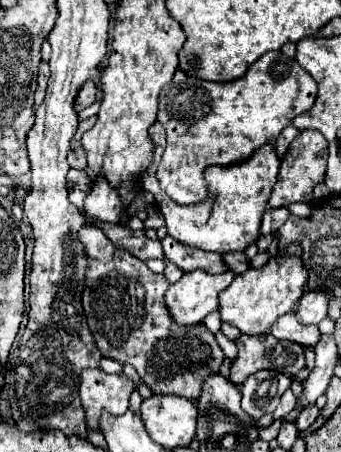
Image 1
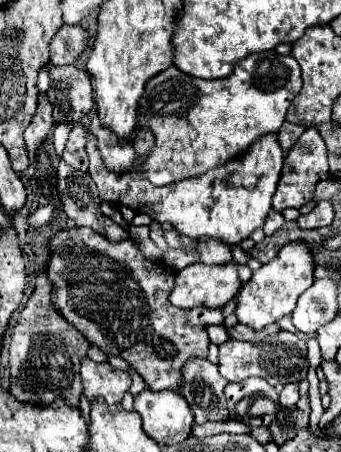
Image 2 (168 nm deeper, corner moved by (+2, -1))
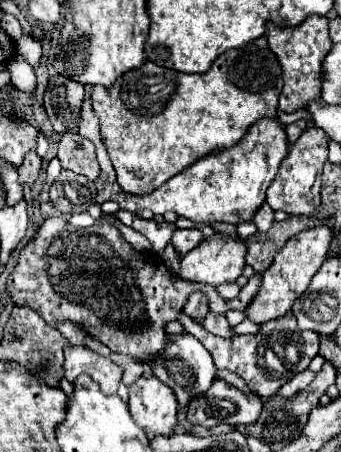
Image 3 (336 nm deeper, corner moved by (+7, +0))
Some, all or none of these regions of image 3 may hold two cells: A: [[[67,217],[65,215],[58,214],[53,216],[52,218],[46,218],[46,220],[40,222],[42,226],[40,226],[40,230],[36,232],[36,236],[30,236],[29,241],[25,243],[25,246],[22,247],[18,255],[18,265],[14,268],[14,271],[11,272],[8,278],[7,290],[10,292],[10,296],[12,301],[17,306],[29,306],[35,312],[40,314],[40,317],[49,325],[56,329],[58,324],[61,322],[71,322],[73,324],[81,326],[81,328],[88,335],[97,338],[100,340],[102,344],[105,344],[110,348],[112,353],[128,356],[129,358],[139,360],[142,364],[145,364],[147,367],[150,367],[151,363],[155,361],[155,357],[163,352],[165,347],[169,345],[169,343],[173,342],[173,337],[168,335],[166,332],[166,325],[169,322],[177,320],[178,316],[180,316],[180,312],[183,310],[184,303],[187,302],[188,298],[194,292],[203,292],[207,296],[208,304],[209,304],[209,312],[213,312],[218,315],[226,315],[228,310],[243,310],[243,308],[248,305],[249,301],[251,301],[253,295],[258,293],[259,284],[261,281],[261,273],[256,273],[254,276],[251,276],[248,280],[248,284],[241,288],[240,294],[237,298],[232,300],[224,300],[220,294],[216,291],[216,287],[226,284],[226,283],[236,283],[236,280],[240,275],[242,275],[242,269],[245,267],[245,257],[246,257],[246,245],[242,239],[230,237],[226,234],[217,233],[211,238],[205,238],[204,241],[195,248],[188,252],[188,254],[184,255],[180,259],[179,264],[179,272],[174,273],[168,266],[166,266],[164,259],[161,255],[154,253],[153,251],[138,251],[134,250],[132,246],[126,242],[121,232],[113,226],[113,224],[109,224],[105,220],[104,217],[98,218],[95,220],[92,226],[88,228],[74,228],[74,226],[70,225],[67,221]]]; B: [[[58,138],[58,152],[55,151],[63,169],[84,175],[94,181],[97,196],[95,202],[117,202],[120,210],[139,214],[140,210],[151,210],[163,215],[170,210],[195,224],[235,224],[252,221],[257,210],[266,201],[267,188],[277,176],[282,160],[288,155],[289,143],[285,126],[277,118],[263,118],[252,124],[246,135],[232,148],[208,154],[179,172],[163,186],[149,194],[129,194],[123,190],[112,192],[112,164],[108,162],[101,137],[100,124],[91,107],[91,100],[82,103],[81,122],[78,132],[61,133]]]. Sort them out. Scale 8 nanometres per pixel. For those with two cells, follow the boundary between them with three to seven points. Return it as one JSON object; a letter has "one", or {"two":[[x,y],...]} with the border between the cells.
{"A":{"two":[[176,275],[187,281],[200,282],[215,287]]},"B":{"two":[[77,133],[93,143],[99,167],[98,174],[93,180]]}}

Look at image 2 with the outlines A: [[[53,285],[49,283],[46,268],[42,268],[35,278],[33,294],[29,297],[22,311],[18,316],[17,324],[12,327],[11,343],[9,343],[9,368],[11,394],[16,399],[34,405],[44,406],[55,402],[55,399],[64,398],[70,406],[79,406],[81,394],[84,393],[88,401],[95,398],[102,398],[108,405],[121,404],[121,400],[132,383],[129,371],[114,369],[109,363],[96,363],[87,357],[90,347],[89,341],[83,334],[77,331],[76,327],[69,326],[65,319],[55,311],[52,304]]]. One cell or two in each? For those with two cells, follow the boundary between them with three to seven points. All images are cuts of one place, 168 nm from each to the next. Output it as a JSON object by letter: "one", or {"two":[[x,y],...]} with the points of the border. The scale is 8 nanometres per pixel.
{"A":{"two":[[87,357],[79,365],[81,386],[84,392]]}}

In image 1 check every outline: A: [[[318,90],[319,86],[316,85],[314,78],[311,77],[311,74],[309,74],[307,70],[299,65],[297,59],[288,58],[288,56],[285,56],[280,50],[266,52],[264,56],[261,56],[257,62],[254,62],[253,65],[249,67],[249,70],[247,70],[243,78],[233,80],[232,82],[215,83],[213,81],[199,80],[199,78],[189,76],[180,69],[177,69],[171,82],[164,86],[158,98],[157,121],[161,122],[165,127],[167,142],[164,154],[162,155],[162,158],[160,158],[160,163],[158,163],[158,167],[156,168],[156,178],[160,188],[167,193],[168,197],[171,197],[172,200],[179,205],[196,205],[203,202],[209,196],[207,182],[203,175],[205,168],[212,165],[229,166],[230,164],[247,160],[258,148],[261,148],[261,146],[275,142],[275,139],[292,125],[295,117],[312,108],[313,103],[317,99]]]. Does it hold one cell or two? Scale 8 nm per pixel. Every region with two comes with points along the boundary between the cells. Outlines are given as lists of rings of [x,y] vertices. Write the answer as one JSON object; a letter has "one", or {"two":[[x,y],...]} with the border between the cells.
{"A":"one"}

